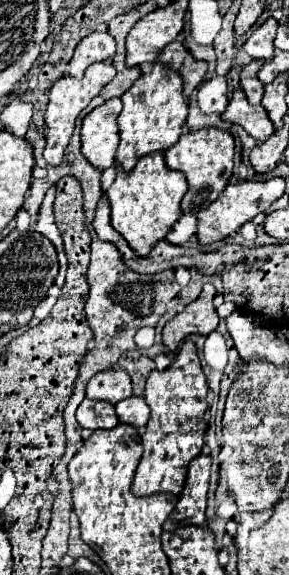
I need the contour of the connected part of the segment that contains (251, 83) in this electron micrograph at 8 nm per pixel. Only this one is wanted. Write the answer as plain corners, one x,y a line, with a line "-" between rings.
254,59
250,65
246,65
244,69
242,69
242,73
240,73
240,87
242,87
242,91
246,93
246,97
248,97
248,101
252,103
252,105
260,105
260,99
262,99
262,95
264,95
264,85
258,81
258,77
256,77
256,73
258,73
258,69
264,65
264,61
262,59

